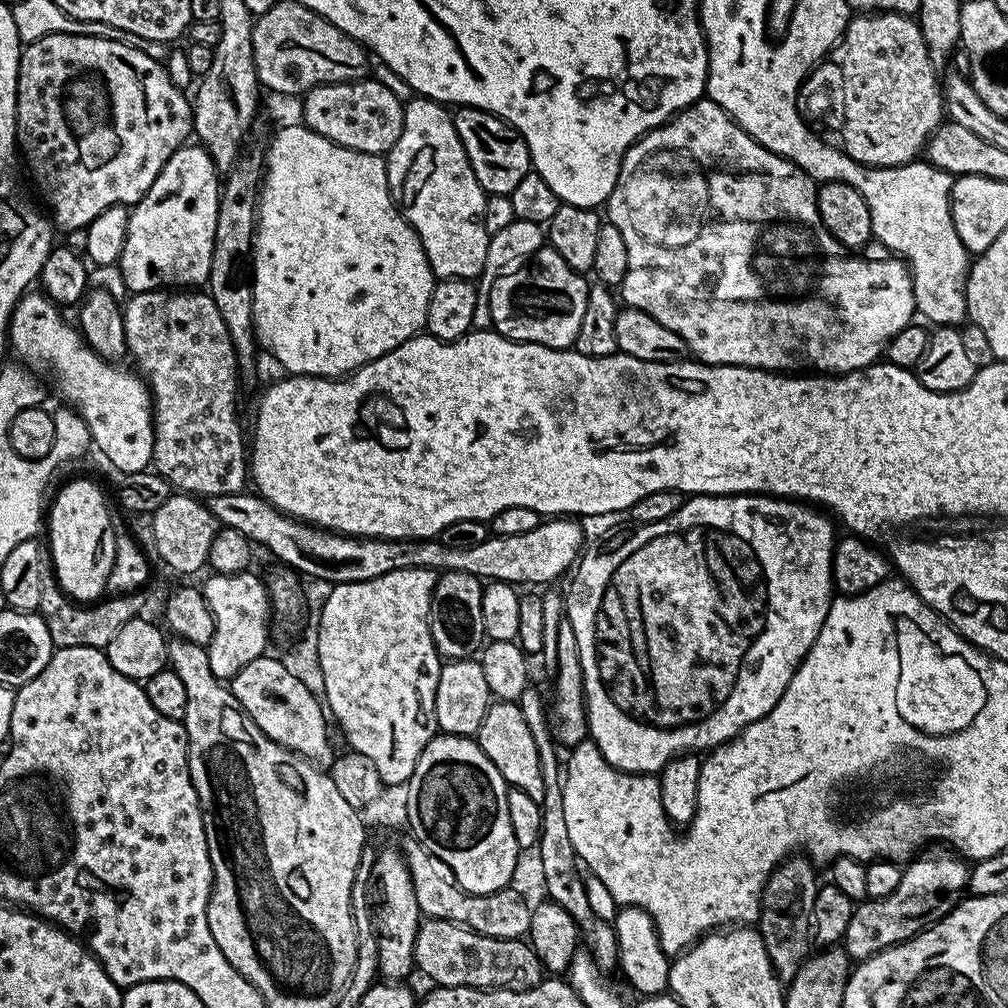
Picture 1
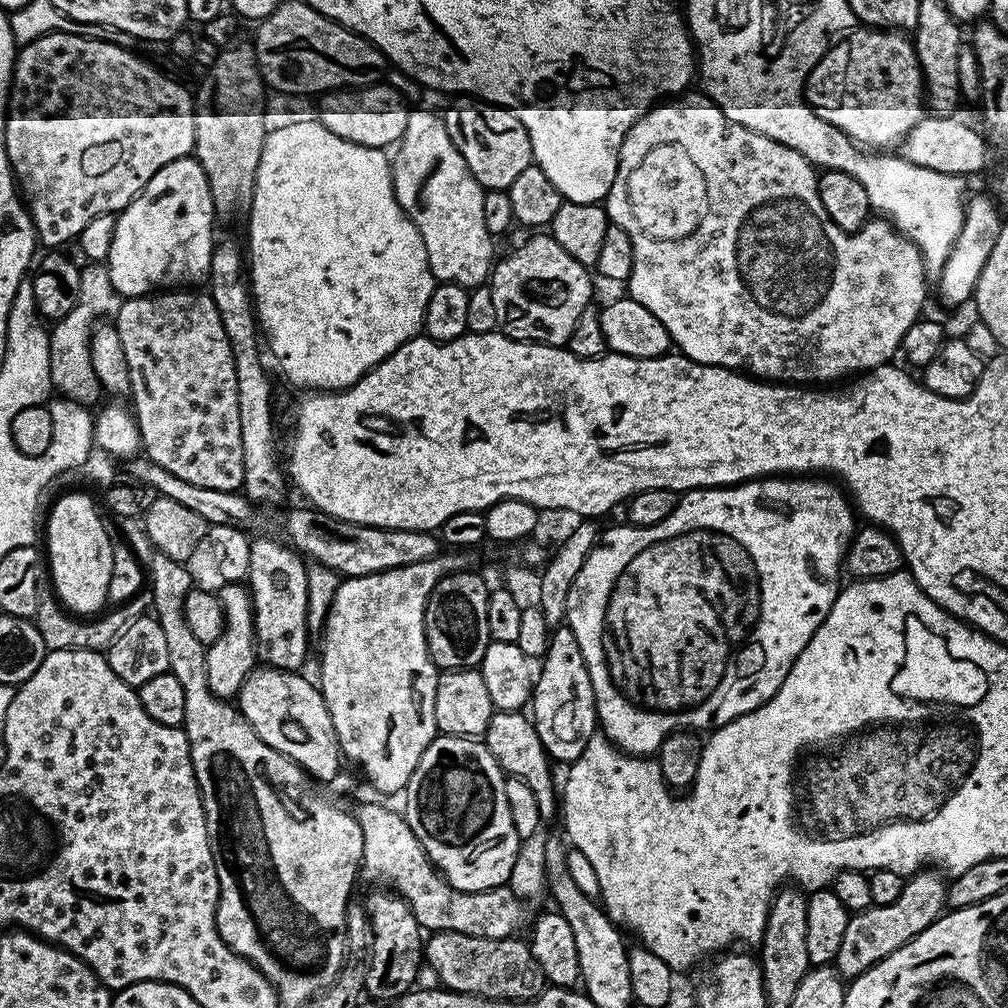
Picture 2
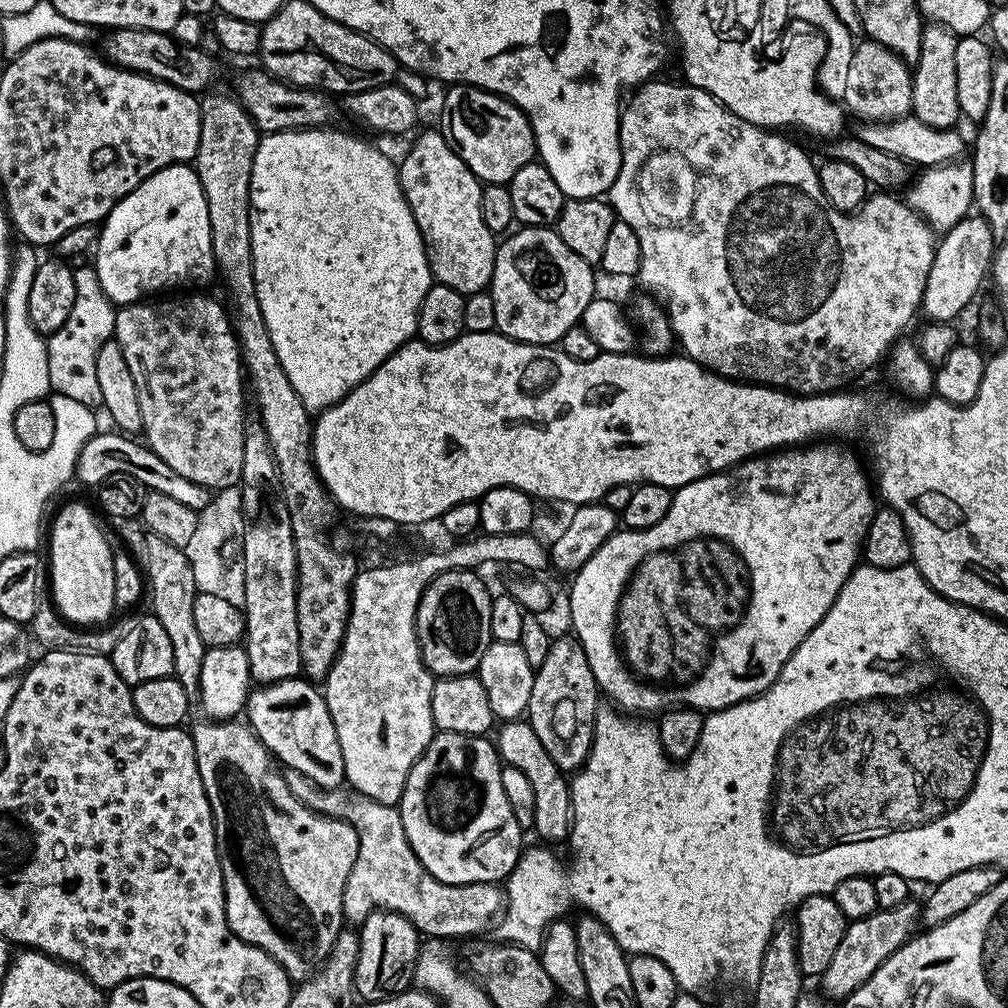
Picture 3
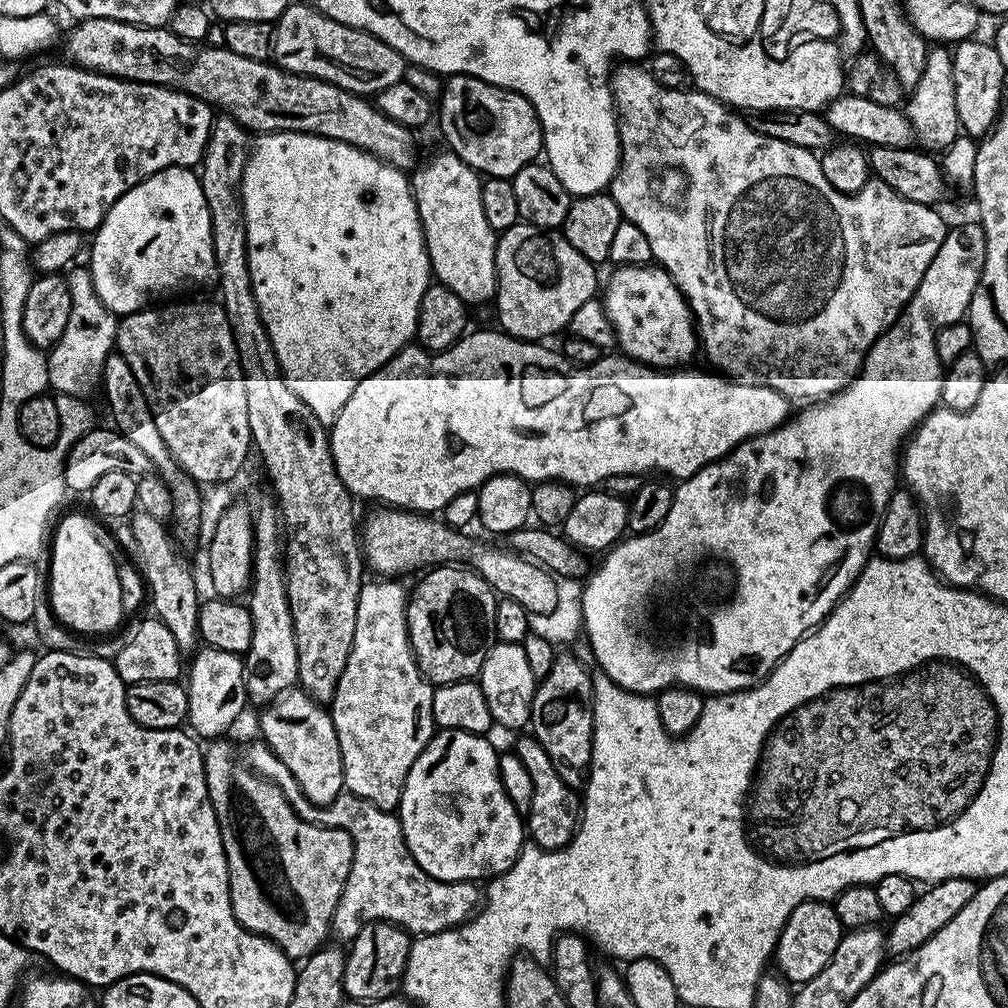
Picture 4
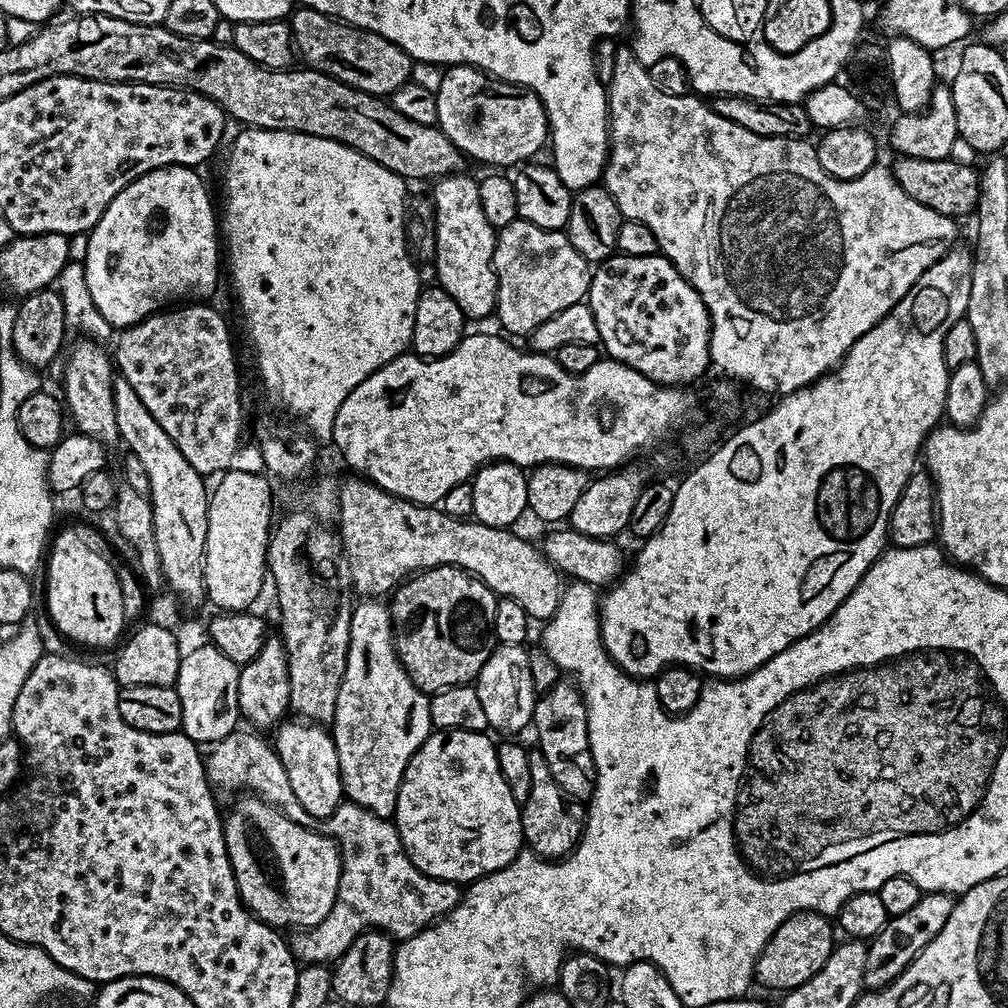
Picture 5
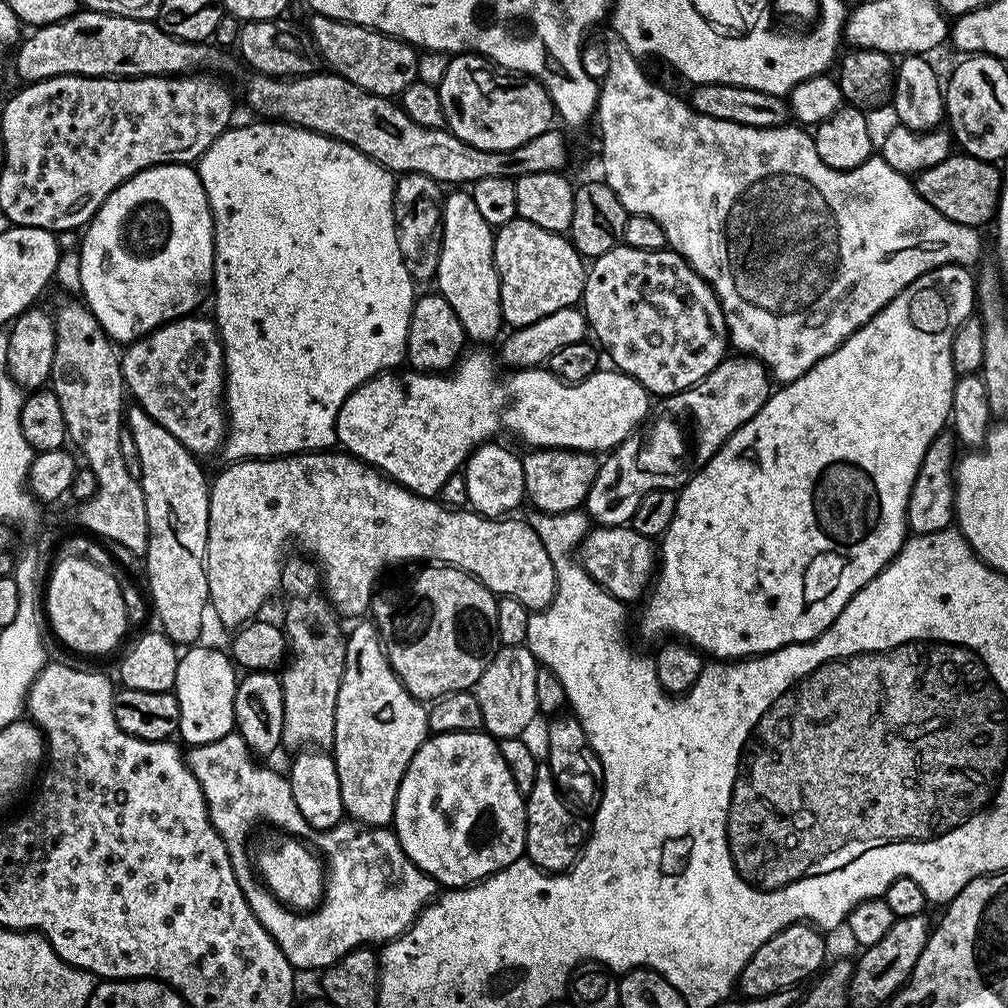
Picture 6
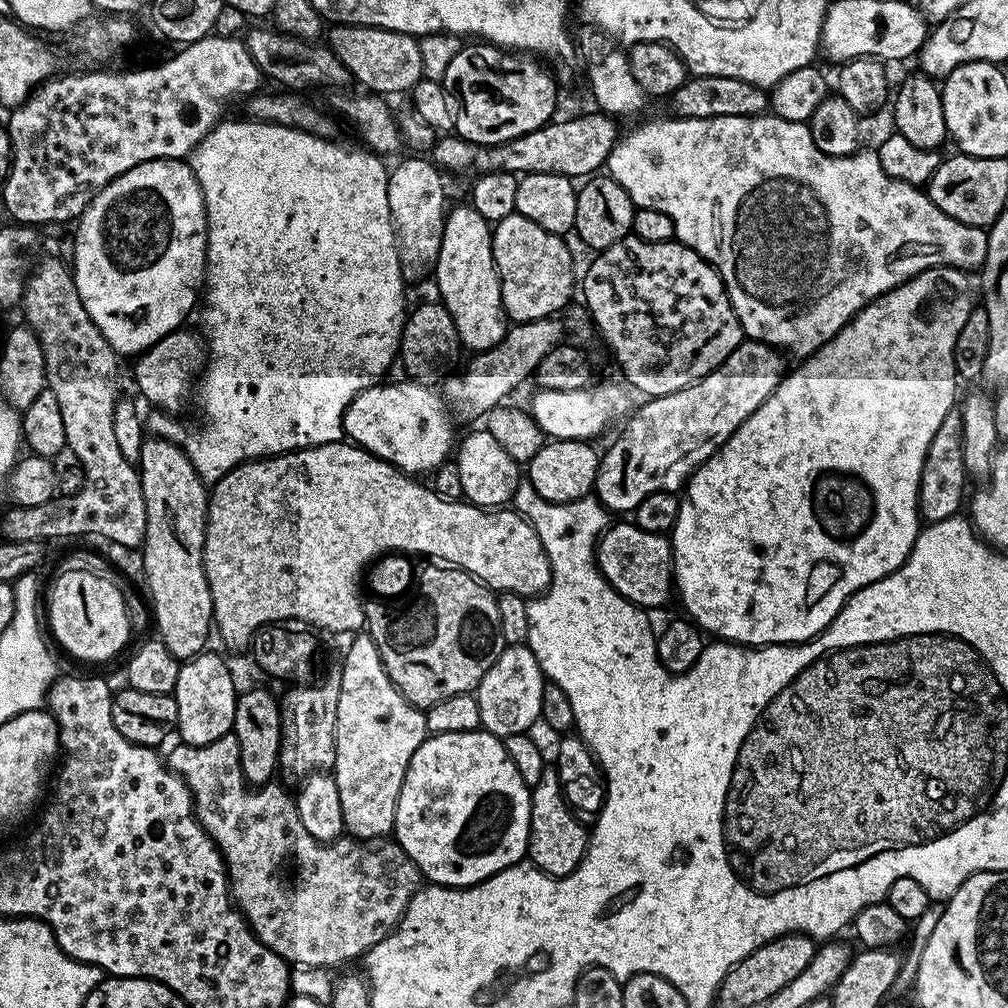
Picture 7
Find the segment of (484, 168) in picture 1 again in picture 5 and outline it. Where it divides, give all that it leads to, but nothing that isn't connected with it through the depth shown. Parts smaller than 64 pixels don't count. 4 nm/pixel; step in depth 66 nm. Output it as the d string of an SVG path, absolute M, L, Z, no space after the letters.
M453 64L444 68L442 86L438 86L435 94L438 102L436 124L469 161L481 160L484 164L497 164L500 167L497 169L508 170L511 164L520 166L531 161L535 157L532 155L543 144L545 147L549 143L548 119L542 102L532 91L521 88L518 84L508 84L505 80L495 79L468 64Z

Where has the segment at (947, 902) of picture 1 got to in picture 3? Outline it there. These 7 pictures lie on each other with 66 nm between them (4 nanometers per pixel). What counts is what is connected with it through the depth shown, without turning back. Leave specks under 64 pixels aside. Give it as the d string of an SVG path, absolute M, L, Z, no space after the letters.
M910 898L897 908L882 908L866 918L851 921L846 934L842 934L842 942L838 942L838 950L834 950L834 958L830 958L830 966L826 966L824 971L823 995L832 1002L847 1000L850 994L854 994L854 990L858 990L872 977L882 962L886 962L886 958L893 956L903 944L908 943L914 932L912 927L918 924L921 916L921 905L917 901L915 904L915 899Z

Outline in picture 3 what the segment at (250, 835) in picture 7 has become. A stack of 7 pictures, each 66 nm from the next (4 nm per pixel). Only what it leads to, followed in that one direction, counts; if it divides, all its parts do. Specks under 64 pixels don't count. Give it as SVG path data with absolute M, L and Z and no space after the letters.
M293 768L283 769L286 784L290 786L290 794L298 798L310 810L314 810L323 816L329 816L335 820L346 822L354 826L354 834L358 834L360 845L358 846L358 858L352 867L350 878L346 878L346 890L344 891L344 918L349 925L359 926L372 912L386 911L402 914L415 926L417 932L424 938L439 938L441 941L456 940L459 936L476 936L497 923L502 909L506 904L506 896L499 883L487 884L486 882L474 882L473 884L447 884L434 874L430 874L422 866L418 854L410 846L406 838L406 830L402 826L399 807L374 802L366 794L347 786L338 788L320 788L306 774L298 774Z

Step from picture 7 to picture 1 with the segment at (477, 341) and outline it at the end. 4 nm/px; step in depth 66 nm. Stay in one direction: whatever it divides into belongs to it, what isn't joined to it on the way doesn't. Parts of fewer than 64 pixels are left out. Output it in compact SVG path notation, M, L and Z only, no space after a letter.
M412 98L404 104L402 134L386 154L388 189L404 221L418 234L436 278L475 281L486 264L489 234L484 229L484 187L470 166L470 158L458 138L453 113L435 100Z

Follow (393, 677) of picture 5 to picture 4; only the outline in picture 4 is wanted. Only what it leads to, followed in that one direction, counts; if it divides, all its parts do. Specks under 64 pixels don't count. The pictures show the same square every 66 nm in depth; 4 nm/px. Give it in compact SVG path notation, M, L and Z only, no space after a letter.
M376 578L376 581L365 583L360 589L358 598L358 618L354 622L354 646L350 646L350 658L346 662L346 670L342 670L342 678L338 678L338 690L334 694L330 705L334 730L338 734L338 746L342 754L342 766L344 767L344 787L358 798L374 802L382 810L392 812L399 809L400 795L406 782L406 774L410 774L410 766L422 754L422 750L428 745L429 740L434 735L434 725L432 723L432 693L433 685L425 680L416 665L416 656L412 652L412 644L408 641L408 598L409 589L403 588L401 581L396 578Z

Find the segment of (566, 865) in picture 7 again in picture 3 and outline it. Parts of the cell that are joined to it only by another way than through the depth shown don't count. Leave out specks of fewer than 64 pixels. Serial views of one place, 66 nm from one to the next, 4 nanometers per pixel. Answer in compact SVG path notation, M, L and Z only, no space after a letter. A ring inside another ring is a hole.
M527 719L509 720L499 725L494 736L494 747L503 763L514 770L522 770L526 774L530 786L534 786L534 822L532 828L549 845L559 840L567 841L572 830L572 789L570 780L565 773L546 754L546 746L542 746L538 734L528 724ZM500 728L500 733L499 732ZM497 735L497 736L496 736ZM552 843L552 844L551 844Z

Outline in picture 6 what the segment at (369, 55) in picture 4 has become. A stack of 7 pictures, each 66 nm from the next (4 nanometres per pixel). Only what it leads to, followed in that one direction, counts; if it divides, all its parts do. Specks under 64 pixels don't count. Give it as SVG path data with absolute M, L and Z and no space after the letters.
M316 14L311 18L306 31L321 61L336 75L354 82L354 86L362 86L362 90L370 94L396 98L419 77L421 57L417 49L404 40L345 20L332 20L329 16Z

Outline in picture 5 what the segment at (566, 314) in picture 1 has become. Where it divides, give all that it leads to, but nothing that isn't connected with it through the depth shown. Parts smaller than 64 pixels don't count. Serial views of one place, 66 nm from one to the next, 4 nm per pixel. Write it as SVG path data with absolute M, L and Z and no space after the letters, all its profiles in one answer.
M519 218L496 232L492 269L496 272L495 315L500 316L505 333L517 332L524 337L566 306L581 303L592 280L589 261L574 250L563 231L534 226Z

